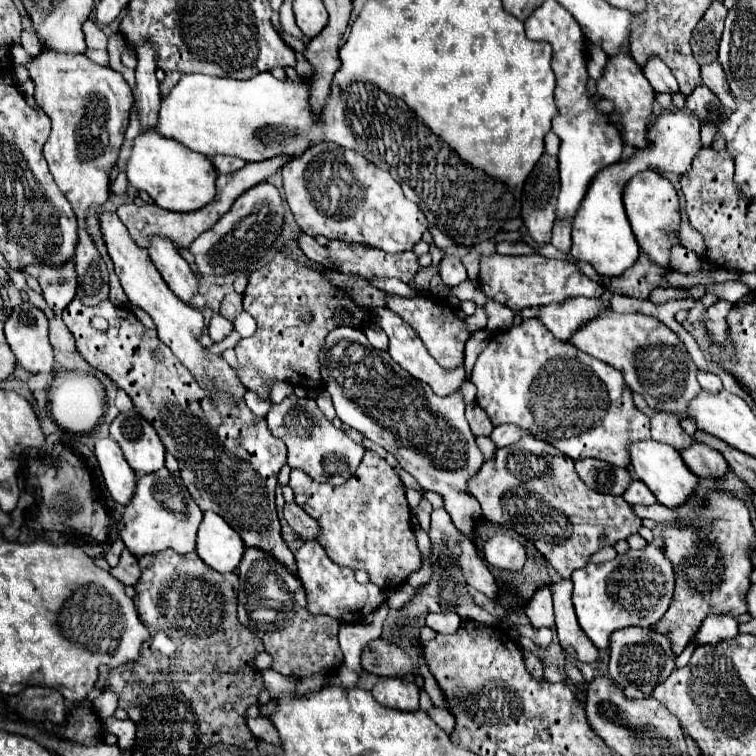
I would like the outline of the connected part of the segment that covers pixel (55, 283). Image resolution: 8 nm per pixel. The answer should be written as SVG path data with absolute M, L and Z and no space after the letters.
M66 263L62 267L48 267L48 265L28 265L24 267L24 273L38 279L42 287L42 295L46 303L54 309L56 315L66 309L66 305L76 295L76 271L74 263Z

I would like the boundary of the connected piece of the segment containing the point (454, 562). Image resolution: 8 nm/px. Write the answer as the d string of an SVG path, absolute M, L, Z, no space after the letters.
M436 509L432 513L432 523L430 523L430 543L432 543L432 549L430 549L430 563L432 563L432 579L430 583L422 585L420 591L398 611L398 623L416 623L422 615L428 615L428 613L448 613L448 611L454 611L458 613L460 617L466 617L466 619L474 619L474 621L480 621L484 625L494 625L498 619L492 617L488 611L480 609L474 599L470 597L468 593L468 587L466 587L466 579L462 575L462 569L458 565L458 557L462 555L462 549L460 549L460 541L462 541L462 535L460 531L452 525L452 519L448 517L446 509Z

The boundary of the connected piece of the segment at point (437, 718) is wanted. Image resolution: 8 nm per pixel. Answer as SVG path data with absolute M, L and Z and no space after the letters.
M432 707L432 709L428 709L426 713L428 713L428 717L430 717L440 729L444 729L446 733L450 733L450 731L454 729L454 725L456 725L456 719L452 719L452 713L448 713L448 709Z

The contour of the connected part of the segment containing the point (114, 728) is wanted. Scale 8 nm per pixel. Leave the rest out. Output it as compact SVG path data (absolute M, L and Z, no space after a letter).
M108 717L104 721L104 729L108 733L116 735L118 737L118 745L122 749L128 749L132 747L134 739L136 739L136 725L132 723L132 719L126 719L126 721L120 721L116 717Z

